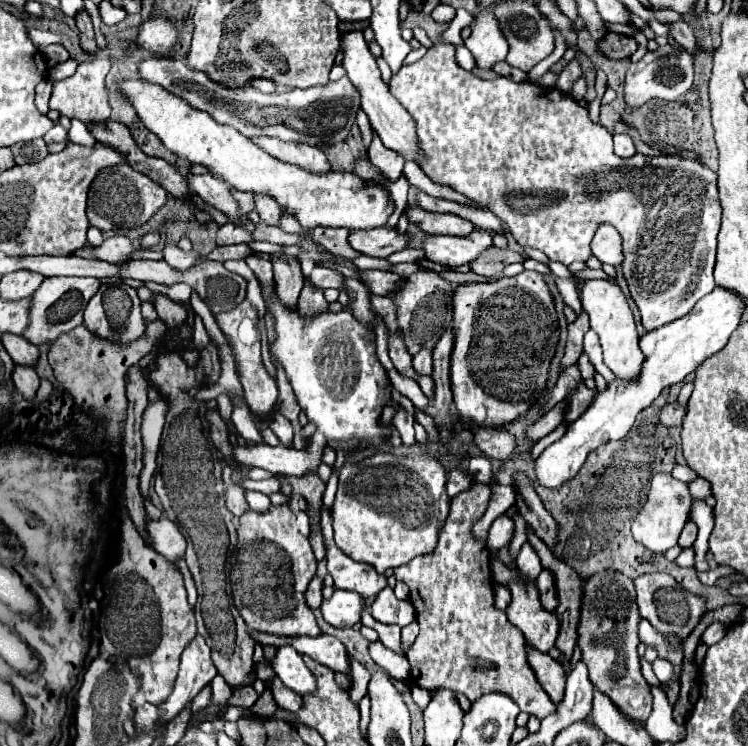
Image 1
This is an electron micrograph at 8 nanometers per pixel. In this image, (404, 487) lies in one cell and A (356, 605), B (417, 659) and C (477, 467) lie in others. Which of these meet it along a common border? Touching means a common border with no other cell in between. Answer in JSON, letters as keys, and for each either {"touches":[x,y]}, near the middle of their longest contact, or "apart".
{"A":"apart","B":{"touches":[436,541]},"C":"apart"}

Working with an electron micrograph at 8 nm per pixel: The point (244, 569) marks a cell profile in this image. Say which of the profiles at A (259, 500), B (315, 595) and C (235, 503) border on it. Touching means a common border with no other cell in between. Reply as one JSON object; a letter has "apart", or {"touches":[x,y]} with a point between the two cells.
{"A":{"touches":[260,512]},"B":{"touches":[305,592]},"C":{"touches":[241,516]}}

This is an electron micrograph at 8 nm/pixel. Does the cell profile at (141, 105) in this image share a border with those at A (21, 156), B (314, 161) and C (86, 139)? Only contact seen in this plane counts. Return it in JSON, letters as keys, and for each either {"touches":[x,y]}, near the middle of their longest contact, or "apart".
{"A":"apart","B":{"touches":[286,161]},"C":"apart"}

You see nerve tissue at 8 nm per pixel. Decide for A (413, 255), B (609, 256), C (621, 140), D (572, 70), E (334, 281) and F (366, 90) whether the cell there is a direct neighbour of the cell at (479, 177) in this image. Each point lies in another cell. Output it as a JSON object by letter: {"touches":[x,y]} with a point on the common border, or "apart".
{"A":"apart","B":{"touches":[619,235]},"C":{"touches":[620,155]},"D":{"touches":[562,92]},"E":"apart","F":{"touches":[410,118]}}

